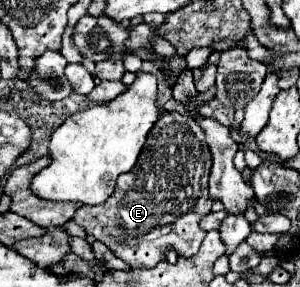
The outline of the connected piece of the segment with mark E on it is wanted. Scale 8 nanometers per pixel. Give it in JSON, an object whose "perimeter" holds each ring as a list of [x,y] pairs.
{"perimeter":[[[163,112],[147,136],[147,144],[139,154],[135,168],[119,176],[111,198],[99,206],[81,206],[73,222],[77,222],[87,234],[103,242],[117,258],[127,262],[131,268],[155,268],[165,260],[165,250],[173,248],[179,256],[195,256],[205,230],[199,228],[199,220],[211,212],[211,198],[207,194],[207,176],[211,170],[211,152],[205,144],[203,130],[195,124],[189,114]]]}

